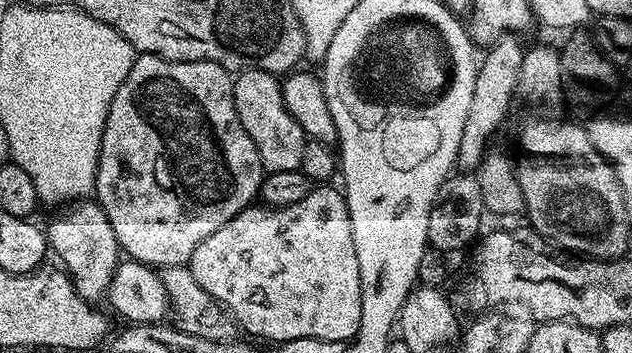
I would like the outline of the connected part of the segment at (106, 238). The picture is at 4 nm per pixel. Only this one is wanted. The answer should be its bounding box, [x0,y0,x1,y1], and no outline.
[44,201,120,301]

